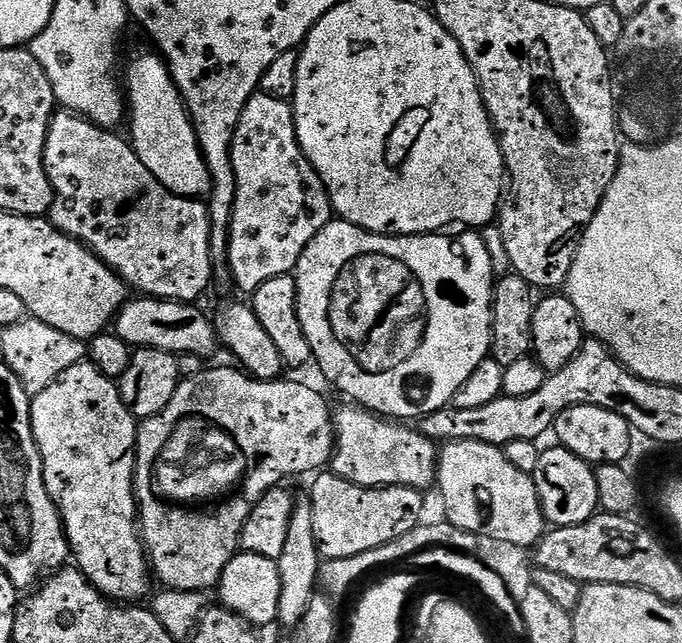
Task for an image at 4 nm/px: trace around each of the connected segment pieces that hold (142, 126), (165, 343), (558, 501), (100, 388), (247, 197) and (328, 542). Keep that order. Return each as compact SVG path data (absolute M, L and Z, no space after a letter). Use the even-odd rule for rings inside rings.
M159 55L136 56L122 72L122 88L126 93L126 128L132 131L130 143L142 166L166 190L179 196L204 198L211 193L212 179L204 161L196 131L188 116L188 107L168 73L168 65Z
M155 298L136 299L140 300L129 299L114 321L115 335L121 336L133 349L157 348L184 357L208 356L218 348L215 323L209 317L207 320L196 309L195 303L182 304L174 300Z
M559 446L545 447L538 458L538 466L530 475L536 483L536 493L544 511L544 519L549 525L557 528L578 526L597 515L600 502L593 465L587 464L570 450Z
M81 362L70 366L64 373L59 374L58 378L54 379L46 390L42 390L37 396L31 397L31 405L33 438L41 454L46 490L49 491L50 498L56 503L57 509L60 511L60 520L64 524L64 533L68 539L68 551L75 567L79 568L80 573L88 579L88 583L93 584L109 600L117 602L143 601L140 599L144 595L146 595L145 597L149 595L150 561L146 555L144 541L138 531L138 509L136 507L136 485L134 483L136 478L136 430L138 420L124 405L119 383L111 380L109 376L103 376L91 362Z
M260 90L246 102L232 139L232 166L236 179L236 201L232 227L228 229L228 271L230 280L245 294L251 294L262 286L262 282L270 282L270 278L295 273L306 246L310 246L312 239L328 225L334 213L322 178L300 149L296 119L287 99L279 100Z
M331 470L321 471L316 478L310 489L314 538L324 560L353 558L386 546L422 523L424 500L415 488L363 488Z

